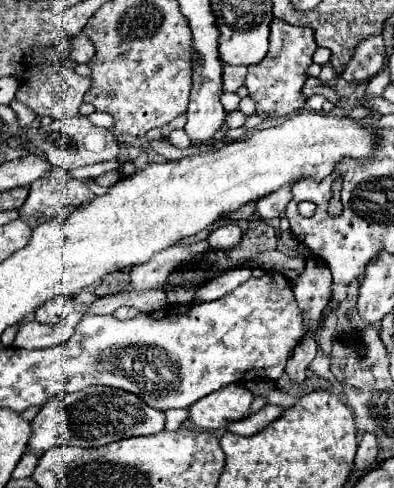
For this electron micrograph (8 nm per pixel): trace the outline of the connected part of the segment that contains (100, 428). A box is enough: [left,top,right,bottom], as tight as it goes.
[29,386,165,454]

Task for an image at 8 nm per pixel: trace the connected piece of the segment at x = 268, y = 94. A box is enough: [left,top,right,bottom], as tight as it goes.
[245,20,317,118]

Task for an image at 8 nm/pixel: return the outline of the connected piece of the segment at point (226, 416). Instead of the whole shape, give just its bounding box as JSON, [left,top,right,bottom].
[189,384,253,430]

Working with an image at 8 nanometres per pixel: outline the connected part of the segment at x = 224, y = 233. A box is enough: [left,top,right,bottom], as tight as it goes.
[211,224,243,248]

